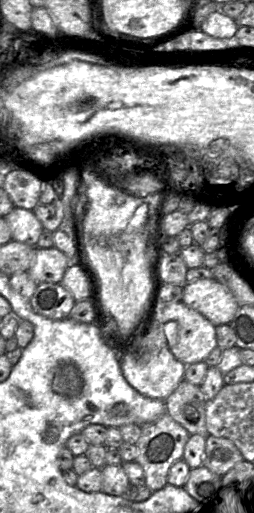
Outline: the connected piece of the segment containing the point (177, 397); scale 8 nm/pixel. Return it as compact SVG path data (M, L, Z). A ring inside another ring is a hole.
M182 380L164 401L166 413L190 435L207 437L205 396L200 386Z

